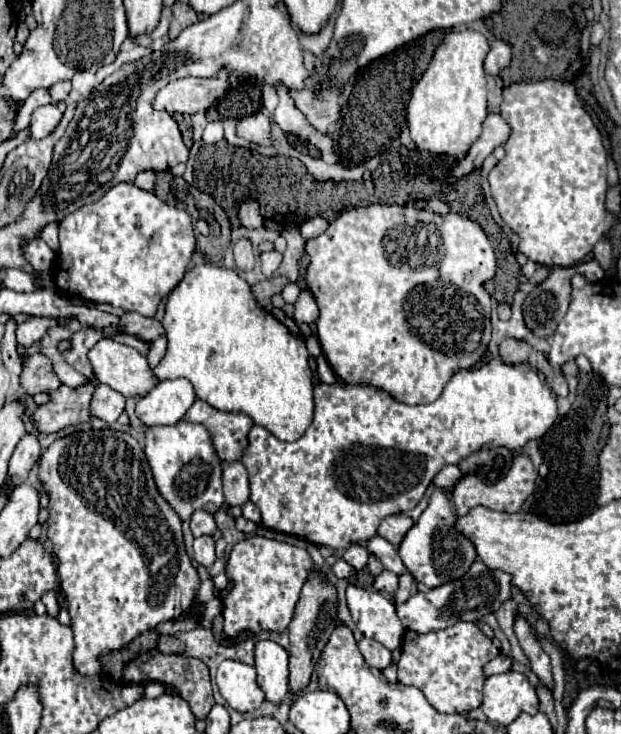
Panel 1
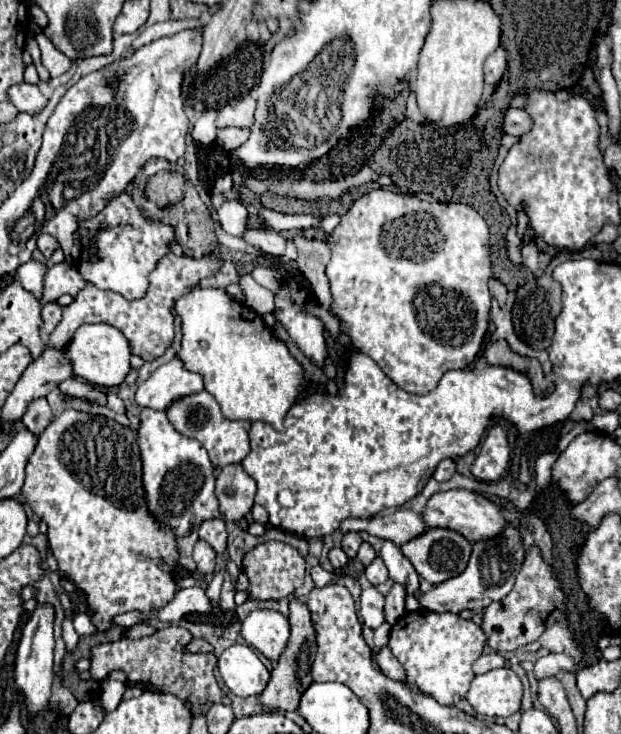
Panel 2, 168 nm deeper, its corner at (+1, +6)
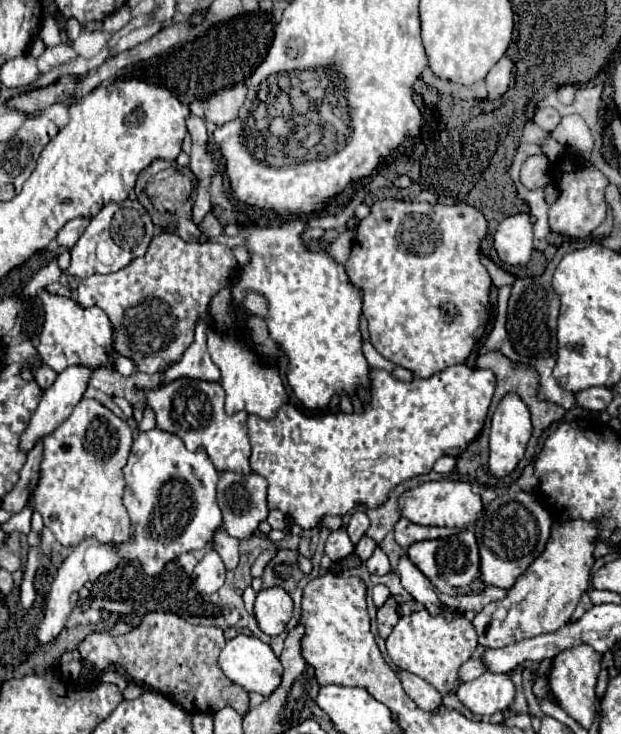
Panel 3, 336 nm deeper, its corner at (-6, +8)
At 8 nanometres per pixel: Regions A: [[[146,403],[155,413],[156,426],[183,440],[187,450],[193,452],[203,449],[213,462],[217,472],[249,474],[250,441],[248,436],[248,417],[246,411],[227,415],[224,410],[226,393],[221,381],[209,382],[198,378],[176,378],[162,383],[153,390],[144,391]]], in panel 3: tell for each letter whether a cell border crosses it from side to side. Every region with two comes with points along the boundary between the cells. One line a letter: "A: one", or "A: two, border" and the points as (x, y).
A: one

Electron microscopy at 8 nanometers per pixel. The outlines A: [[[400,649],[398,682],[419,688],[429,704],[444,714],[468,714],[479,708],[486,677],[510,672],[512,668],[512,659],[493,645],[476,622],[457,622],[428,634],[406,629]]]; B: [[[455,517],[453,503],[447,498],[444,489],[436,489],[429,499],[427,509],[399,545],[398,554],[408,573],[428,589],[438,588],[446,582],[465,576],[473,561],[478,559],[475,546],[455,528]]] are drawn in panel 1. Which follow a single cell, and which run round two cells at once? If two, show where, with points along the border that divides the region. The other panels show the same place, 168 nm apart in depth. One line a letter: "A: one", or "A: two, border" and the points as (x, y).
A: two, border (500, 653), (495, 655), (482, 668), (482, 672), (486, 676)
B: one

